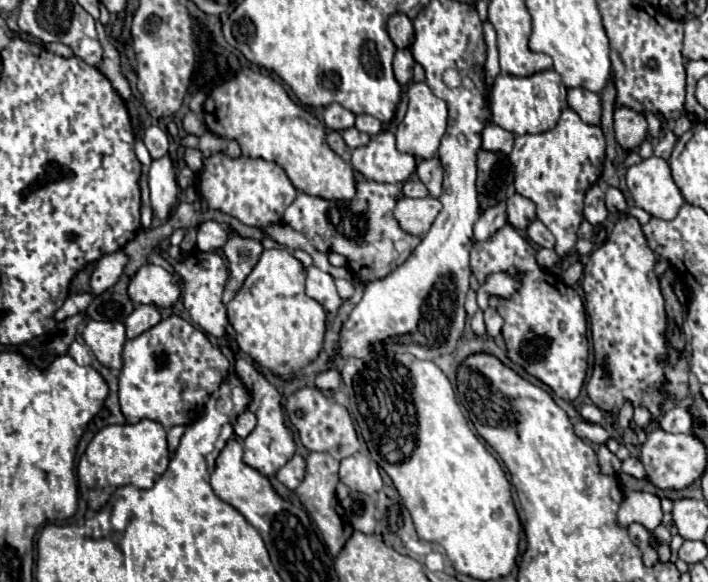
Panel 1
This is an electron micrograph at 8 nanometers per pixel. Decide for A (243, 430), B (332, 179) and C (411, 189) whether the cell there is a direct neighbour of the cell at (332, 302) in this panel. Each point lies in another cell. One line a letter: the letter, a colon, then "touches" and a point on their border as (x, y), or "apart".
A: apart
B: apart
C: apart

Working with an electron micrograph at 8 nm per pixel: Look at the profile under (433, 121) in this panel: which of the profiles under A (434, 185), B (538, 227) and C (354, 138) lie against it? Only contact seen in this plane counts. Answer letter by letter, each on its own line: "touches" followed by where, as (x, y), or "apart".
A: touches (427, 158)
B: apart
C: apart

